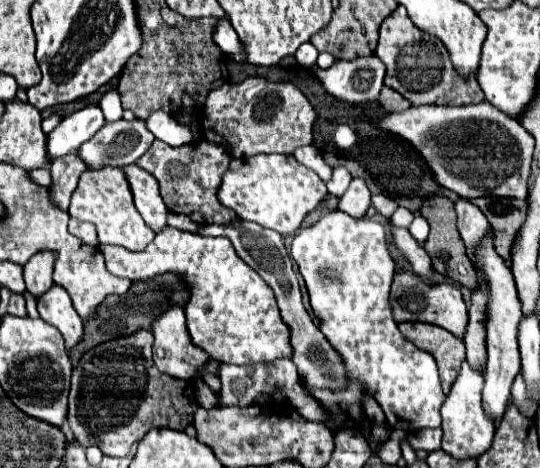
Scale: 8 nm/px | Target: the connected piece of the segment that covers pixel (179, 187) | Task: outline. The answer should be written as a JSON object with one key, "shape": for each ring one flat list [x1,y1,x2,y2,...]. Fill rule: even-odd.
{"shape":[[154,140,150,150,138,158,138,166,148,170,160,184,160,194,162,194,162,200,164,204,168,206,170,212,176,212,176,214,186,214,190,216,194,222,198,224,228,224,232,218,236,218,236,212,226,208,220,200,218,200,218,188,222,184,222,176,224,172,228,170,228,164,230,164,230,156,228,152,218,146,218,144,212,144,212,142,206,142,206,140,200,140,200,142,190,142,190,144,184,144,184,146,168,146,166,142,162,140],[168,162,182,162,186,164,190,170,188,170,188,176,184,178,172,178,166,170,166,164]]}

